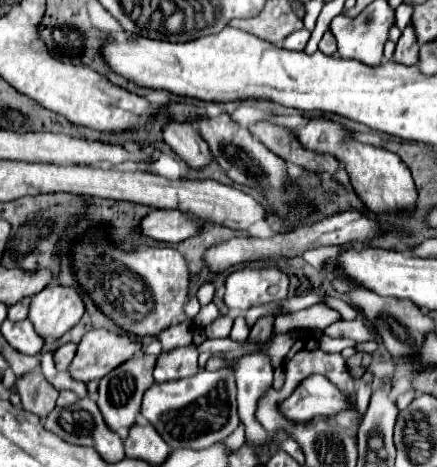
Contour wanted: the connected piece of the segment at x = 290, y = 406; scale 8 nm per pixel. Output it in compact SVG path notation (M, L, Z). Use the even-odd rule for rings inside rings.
M310 375L306 377L294 393L278 403L278 411L286 415L288 421L302 425L314 417L332 417L342 411L348 411L354 405L354 399L340 391L328 377Z

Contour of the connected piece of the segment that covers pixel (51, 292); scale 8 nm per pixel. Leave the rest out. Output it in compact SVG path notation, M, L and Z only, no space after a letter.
M48 285L32 297L28 319L32 321L36 333L50 341L60 339L66 331L70 331L82 315L84 303L76 289Z

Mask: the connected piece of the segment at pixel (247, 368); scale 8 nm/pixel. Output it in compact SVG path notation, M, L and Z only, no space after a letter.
M264 351L254 355L244 355L238 361L232 361L230 369L234 373L238 387L238 415L246 425L246 441L268 443L270 435L254 419L254 411L256 411L256 401L272 385L274 367L270 363L270 355Z

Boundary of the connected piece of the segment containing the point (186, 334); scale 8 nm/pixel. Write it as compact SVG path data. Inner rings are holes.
M182 323L182 325L172 325L168 327L168 331L162 331L158 335L160 343L162 343L162 351L174 351L178 347L188 347L192 345L192 325L190 323Z

